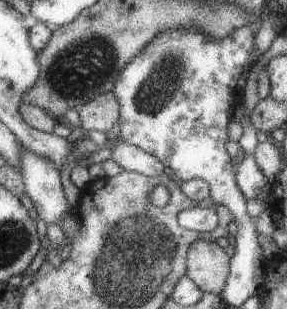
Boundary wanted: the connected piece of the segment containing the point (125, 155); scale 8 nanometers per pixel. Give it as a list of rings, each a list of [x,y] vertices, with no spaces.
[[[112,131],[107,132],[106,135],[108,137],[106,145],[109,143],[109,139],[111,139],[111,142],[114,144],[111,159],[118,162],[124,170],[127,172],[136,172],[150,177],[158,177],[164,174],[165,165],[156,156],[150,155],[149,153],[144,153],[144,151],[140,151],[140,149],[132,147],[132,144],[124,141],[121,141],[118,143],[118,145],[115,145],[115,141],[113,139],[116,136],[116,133],[112,133]]]

